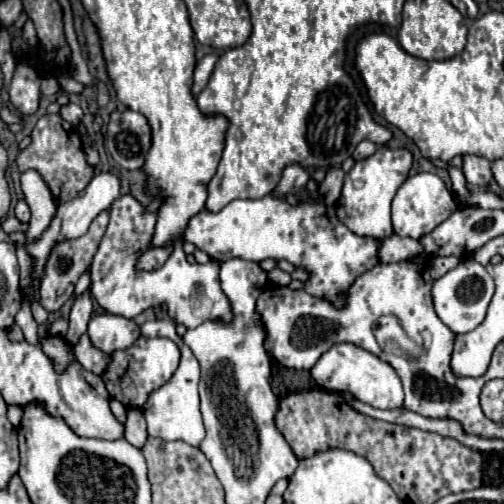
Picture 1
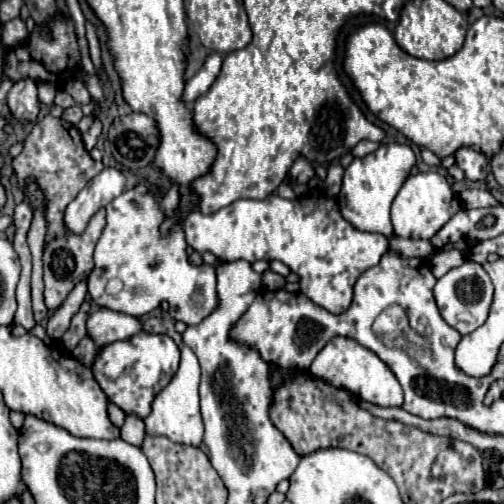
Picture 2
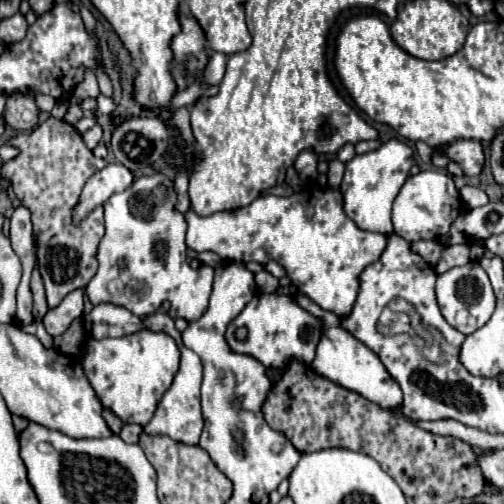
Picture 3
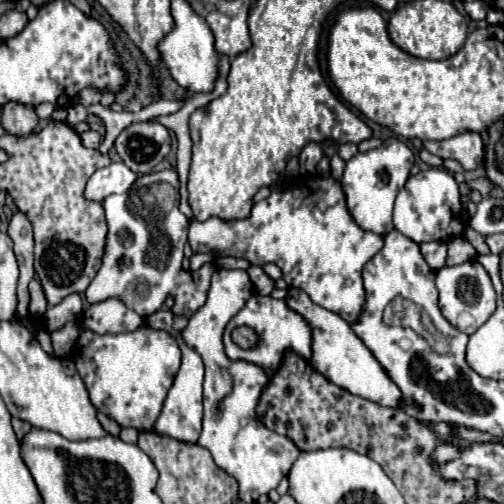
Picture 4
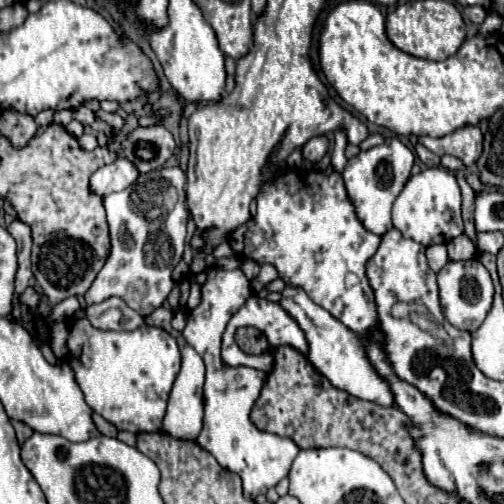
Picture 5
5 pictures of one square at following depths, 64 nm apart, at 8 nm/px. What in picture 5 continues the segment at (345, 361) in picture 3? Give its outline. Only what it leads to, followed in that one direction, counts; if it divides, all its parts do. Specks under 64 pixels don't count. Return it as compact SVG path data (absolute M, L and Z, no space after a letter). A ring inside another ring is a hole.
M286 286L282 292L280 304L306 332L306 340L310 346L308 360L312 362L312 366L322 376L326 376L336 388L346 390L348 394L352 394L356 398L370 400L370 402L376 402L380 406L392 406L394 404L394 396L392 396L392 390L388 388L388 382L376 372L376 368L372 368L372 362L368 360L368 354L364 352L360 338L350 328L346 328L328 310L314 304L302 288Z

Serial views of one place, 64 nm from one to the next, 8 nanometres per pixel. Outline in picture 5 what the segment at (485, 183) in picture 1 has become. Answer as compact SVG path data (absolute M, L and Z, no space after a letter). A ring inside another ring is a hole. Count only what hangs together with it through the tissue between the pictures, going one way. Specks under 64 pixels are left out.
M464 126L444 138L428 138L428 136L420 136L418 138L420 144L424 144L430 152L438 154L438 156L456 156L460 158L466 166L472 166L478 156L480 156L480 148L482 148L482 132L478 126Z

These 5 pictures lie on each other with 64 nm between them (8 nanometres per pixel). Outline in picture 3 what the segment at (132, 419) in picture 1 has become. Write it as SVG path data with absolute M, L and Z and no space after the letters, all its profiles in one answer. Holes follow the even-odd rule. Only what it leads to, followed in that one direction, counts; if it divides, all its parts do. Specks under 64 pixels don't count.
M126 424L122 428L122 432L120 432L120 438L124 442L128 442L128 444L136 444L138 438L140 438L140 434L142 434L142 426L140 424Z

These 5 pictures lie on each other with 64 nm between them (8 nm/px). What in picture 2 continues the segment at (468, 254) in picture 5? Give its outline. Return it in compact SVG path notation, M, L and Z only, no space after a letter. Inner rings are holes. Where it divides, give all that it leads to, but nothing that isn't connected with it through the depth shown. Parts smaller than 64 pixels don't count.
M448 250L448 252L436 252L434 256L432 256L432 274L436 276L436 278L440 278L440 276L444 276L448 270L452 270L452 268L456 268L456 266L460 266L462 262L464 262L464 254L460 252L460 250Z

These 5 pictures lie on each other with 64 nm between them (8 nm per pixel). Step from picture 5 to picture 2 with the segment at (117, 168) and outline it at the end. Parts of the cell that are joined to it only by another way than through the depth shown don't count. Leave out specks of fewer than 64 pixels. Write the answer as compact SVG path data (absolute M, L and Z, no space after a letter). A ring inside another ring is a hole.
M104 168L64 210L64 226L72 234L82 234L90 218L124 192L126 176L116 168Z

